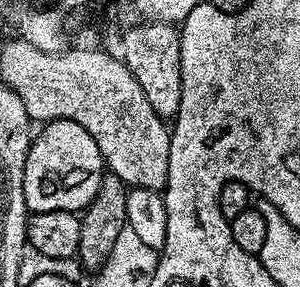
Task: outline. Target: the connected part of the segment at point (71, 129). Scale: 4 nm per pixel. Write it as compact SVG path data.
M56 120L45 126L29 143L23 169L23 196L31 213L82 212L97 195L104 175L101 152L86 128L70 120Z

